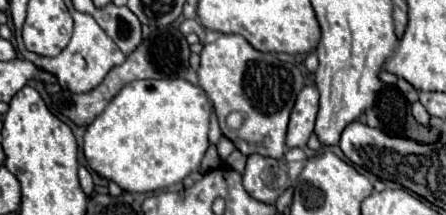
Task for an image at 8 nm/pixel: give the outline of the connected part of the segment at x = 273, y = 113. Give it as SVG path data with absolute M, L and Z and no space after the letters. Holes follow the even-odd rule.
M221 35L217 41L203 47L201 67L197 75L199 85L205 89L207 97L215 107L223 135L229 137L243 155L261 153L273 159L283 157L289 115L297 93L305 85L303 73L295 63L281 61L279 65L277 53L257 51L241 35ZM231 111L241 111L243 115L243 125L237 131L231 131L225 125L225 117Z

